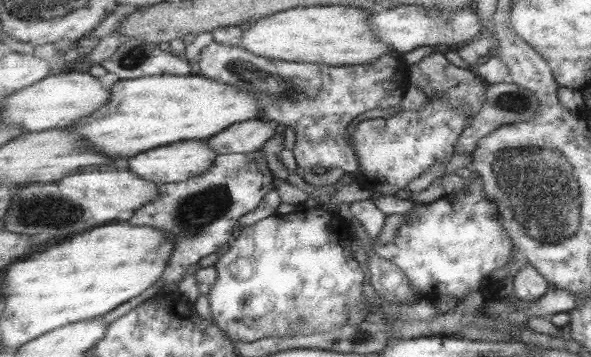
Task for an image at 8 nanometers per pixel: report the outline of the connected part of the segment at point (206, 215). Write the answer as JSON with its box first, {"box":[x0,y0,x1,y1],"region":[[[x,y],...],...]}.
{"box":[128,151,276,285],"region":[[[262,151],[248,154],[222,154],[212,170],[200,176],[184,182],[163,183],[161,198],[158,198],[156,202],[150,202],[144,206],[144,209],[136,211],[134,218],[131,219],[132,222],[128,223],[132,226],[156,226],[172,234],[172,238],[176,238],[175,254],[172,255],[171,264],[163,274],[162,281],[165,281],[166,285],[174,284],[174,282],[181,283],[185,279],[186,272],[194,264],[204,263],[207,256],[217,253],[225,244],[231,245],[234,242],[236,226],[241,224],[241,219],[247,217],[249,212],[259,209],[266,196],[276,189],[276,179],[276,174],[270,168]]]}

